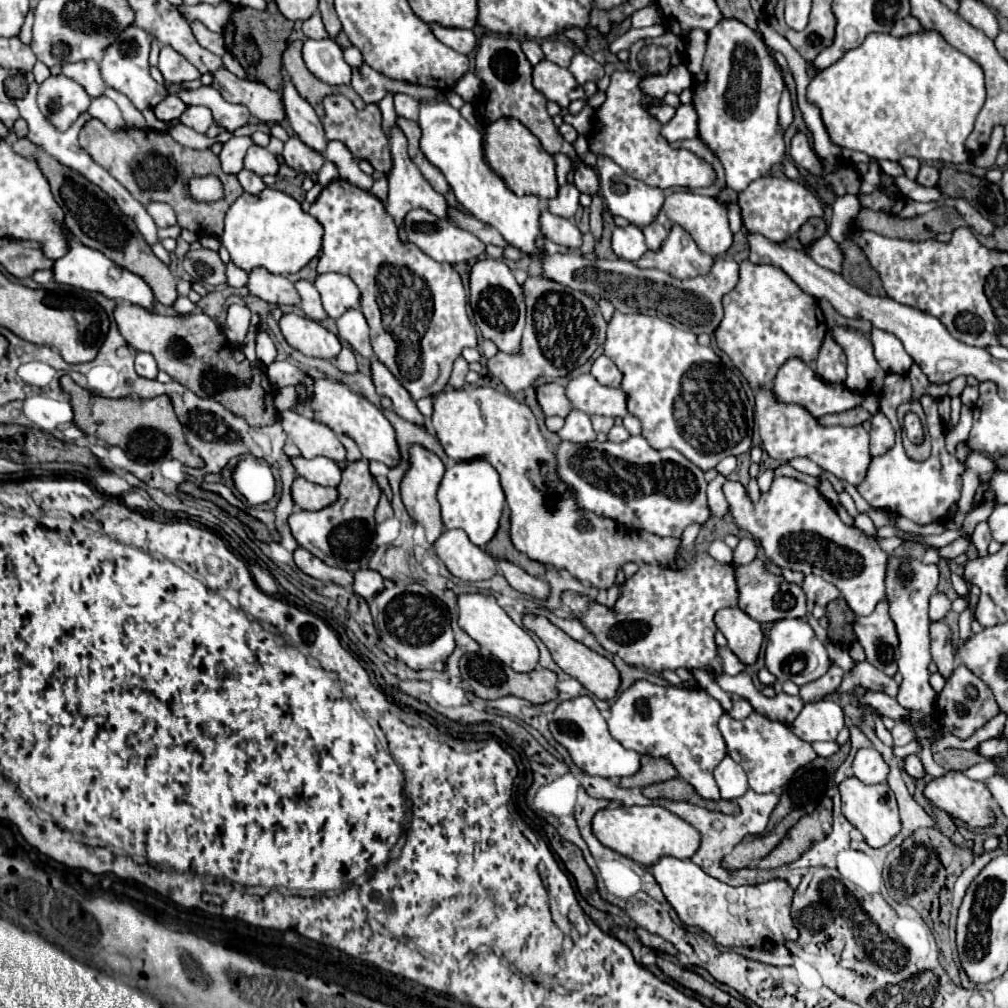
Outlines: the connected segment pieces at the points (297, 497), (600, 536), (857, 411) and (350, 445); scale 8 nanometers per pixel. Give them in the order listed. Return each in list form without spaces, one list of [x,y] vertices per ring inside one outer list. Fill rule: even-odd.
[[[297,477],[291,485],[291,497],[299,509],[319,511],[323,507],[329,507],[337,499],[337,489],[315,485],[303,477]]]
[[[447,387],[435,395],[433,401],[433,427],[447,457],[455,461],[485,459],[497,469],[511,509],[511,541],[517,551],[533,561],[541,561],[545,567],[549,565],[559,571],[565,569],[575,579],[589,581],[597,589],[613,587],[617,571],[629,561],[681,569],[677,561],[681,539],[657,537],[643,529],[615,529],[615,521],[577,509],[571,489],[563,489],[559,501],[553,501],[551,509],[545,485],[551,481],[551,473],[557,473],[557,461],[527,405],[491,387]],[[545,471],[549,475],[547,479],[543,475]]]
[[[855,407],[851,411],[843,411],[843,413],[835,413],[835,415],[825,415],[819,417],[817,421],[821,425],[843,425],[843,427],[853,427],[853,425],[861,425],[863,421],[871,419],[871,413],[867,413],[863,407]]]
[[[341,435],[339,439],[341,439],[343,447],[347,449],[347,461],[349,461],[349,463],[353,463],[353,461],[361,461],[361,459],[363,459],[363,457],[361,457],[361,453],[359,453],[357,443],[355,443],[353,439],[349,439],[349,437],[345,437],[345,435]]]

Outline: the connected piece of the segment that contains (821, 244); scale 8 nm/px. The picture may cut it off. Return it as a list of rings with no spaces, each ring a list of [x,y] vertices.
[[[829,235],[815,241],[811,245],[811,249],[809,249],[809,255],[817,265],[821,265],[821,267],[825,267],[829,271],[841,273],[841,269],[843,269],[843,259],[845,257],[841,253],[841,247]]]

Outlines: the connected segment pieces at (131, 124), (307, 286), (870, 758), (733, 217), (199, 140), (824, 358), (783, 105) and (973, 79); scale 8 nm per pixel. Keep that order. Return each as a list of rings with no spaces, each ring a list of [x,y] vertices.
[[[109,87],[109,89],[105,91],[105,95],[111,97],[111,99],[119,105],[119,109],[121,109],[121,113],[123,113],[123,119],[125,119],[125,123],[127,123],[129,129],[147,129],[147,123],[145,123],[141,111],[135,109],[135,105],[133,105],[123,93],[119,93],[119,91],[115,91],[115,89]]]
[[[301,279],[301,281],[295,283],[295,287],[297,287],[299,295],[301,295],[301,309],[303,309],[303,313],[309,319],[313,319],[313,321],[319,321],[319,323],[325,321],[327,313],[325,313],[323,305],[321,305],[321,297],[319,297],[315,285],[311,285],[309,281]]]
[[[873,747],[867,749],[859,749],[855,759],[853,759],[853,775],[863,781],[865,785],[877,785],[877,783],[885,783],[889,767],[883,761],[881,753],[877,753]]]
[[[733,201],[733,205],[727,205],[729,209],[729,223],[731,223],[731,231],[737,233],[741,229],[741,207]]]
[[[175,125],[171,131],[169,131],[169,135],[177,141],[177,143],[181,143],[181,145],[185,145],[185,147],[191,147],[191,149],[207,149],[207,147],[211,147],[213,143],[225,143],[227,139],[231,139],[231,133],[219,133],[217,137],[207,137],[207,135],[201,135],[201,133],[197,133],[197,131],[193,131],[193,129],[189,129],[189,127],[185,127],[185,125]]]
[[[827,335],[821,345],[819,357],[815,361],[815,371],[827,383],[835,383],[835,385],[845,383],[845,353],[833,341],[831,335]]]
[[[783,91],[781,103],[779,103],[779,121],[781,121],[781,133],[787,131],[787,127],[793,121],[793,109],[791,109],[791,99],[789,99],[789,91]]]
[[[921,31],[901,39],[873,33],[863,45],[847,51],[837,63],[811,79],[807,101],[819,107],[829,139],[837,147],[863,151],[873,159],[899,161],[909,155],[919,161],[959,165],[969,161],[965,139],[973,131],[973,123],[985,103],[985,79],[981,67],[961,51],[953,49],[937,31]]]

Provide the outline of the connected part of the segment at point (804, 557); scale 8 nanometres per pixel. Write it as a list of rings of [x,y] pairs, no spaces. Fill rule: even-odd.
[[[777,477],[771,491],[763,493],[757,505],[751,503],[739,481],[727,481],[723,493],[735,523],[759,539],[765,555],[775,565],[831,581],[859,617],[873,613],[875,605],[885,599],[885,565],[889,555],[879,549],[873,537],[867,537],[857,527],[847,527],[815,487],[791,477]]]

